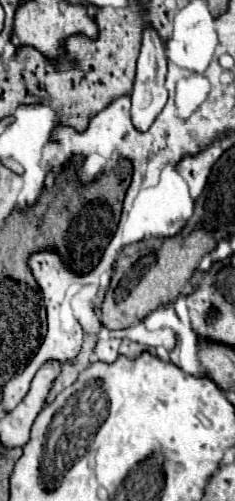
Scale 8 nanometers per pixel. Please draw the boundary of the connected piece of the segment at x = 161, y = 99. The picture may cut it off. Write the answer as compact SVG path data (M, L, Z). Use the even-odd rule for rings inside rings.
M143 27L141 31L141 49L139 49L139 61L137 61L137 77L131 91L131 119L133 125L141 131L149 129L153 119L159 115L159 111L167 103L167 87L165 87L165 75L167 75L167 57L165 57L165 45L159 33L153 27Z

